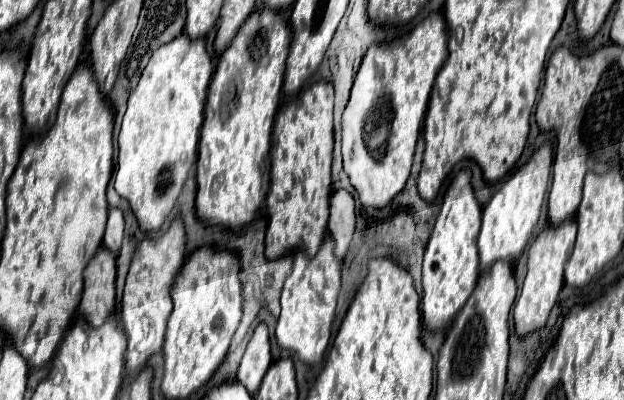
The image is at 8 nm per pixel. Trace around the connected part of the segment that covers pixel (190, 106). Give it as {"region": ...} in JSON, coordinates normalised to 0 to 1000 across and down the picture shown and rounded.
{"region":[[[290,83],[280,103],[255,118],[242,138],[220,218],[207,238],[188,348],[191,403],[184,478],[207,503],[229,578],[252,578],[261,563],[287,493],[303,418],[316,403],[319,323],[338,188],[341,168],[329,128],[329,103],[306,103]]]}

